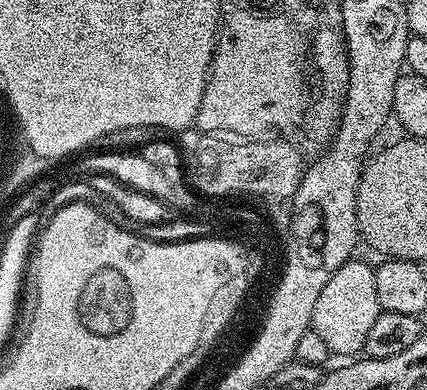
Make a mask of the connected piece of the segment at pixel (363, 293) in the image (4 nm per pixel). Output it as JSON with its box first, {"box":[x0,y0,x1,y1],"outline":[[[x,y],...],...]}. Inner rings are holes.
{"box":[312,259,382,359],"outline":[[[350,259],[334,275],[330,275],[330,283],[322,287],[322,295],[318,295],[318,303],[314,303],[312,329],[322,335],[329,354],[341,353],[344,359],[359,354],[366,343],[366,334],[374,319],[382,312],[378,303],[376,290],[376,270],[364,261]],[[351,353],[356,353],[352,354]],[[349,356],[349,357],[348,357]]]}

